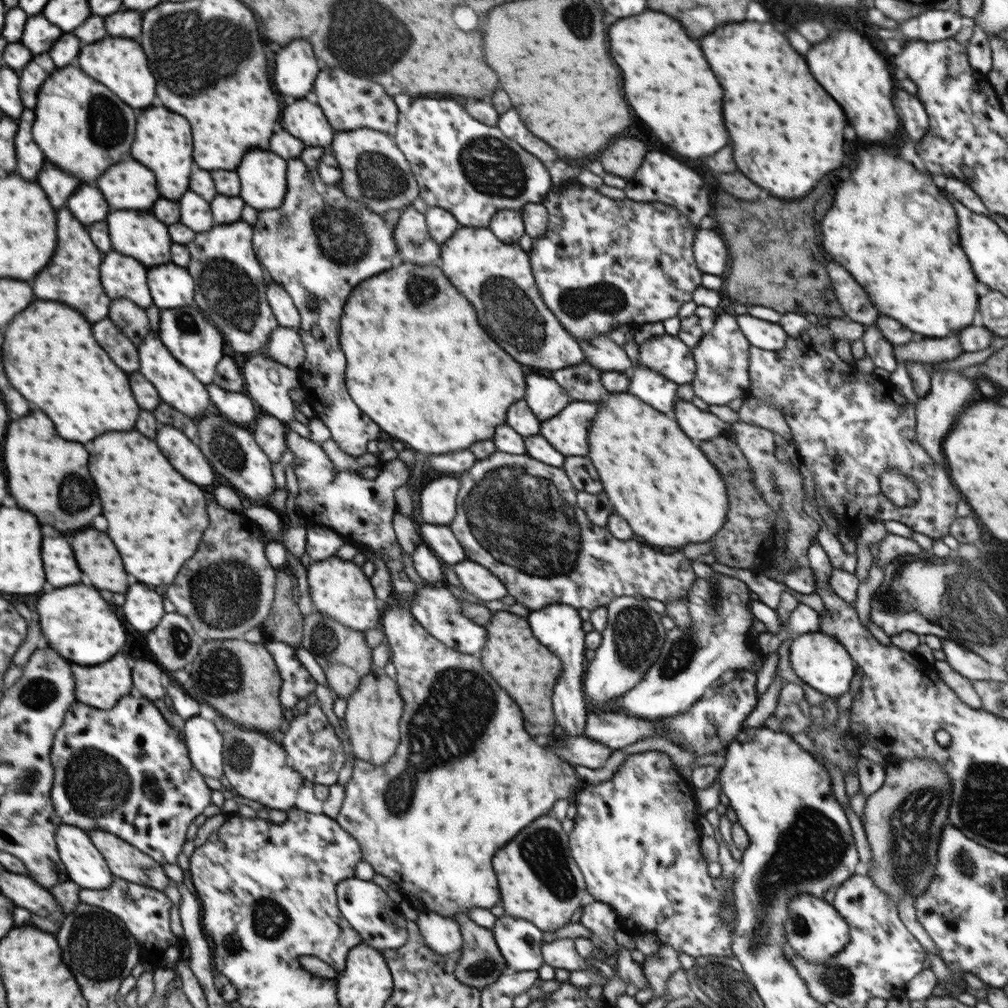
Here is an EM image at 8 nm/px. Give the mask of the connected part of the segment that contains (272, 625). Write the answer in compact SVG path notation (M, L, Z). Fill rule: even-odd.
M282 569L276 571L275 597L271 604L265 629L265 641L280 641L288 646L299 648L303 641L303 615L300 613L296 598L292 595L296 581Z

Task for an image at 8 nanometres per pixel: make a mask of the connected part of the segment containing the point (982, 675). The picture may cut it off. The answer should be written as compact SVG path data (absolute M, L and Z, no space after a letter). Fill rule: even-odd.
M942 640L946 662L971 682L990 679L990 663L982 656L950 640Z

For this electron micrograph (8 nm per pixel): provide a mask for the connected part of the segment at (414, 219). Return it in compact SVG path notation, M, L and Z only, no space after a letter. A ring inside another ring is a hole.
M408 205L394 227L399 261L440 266L441 245L430 236L425 215Z

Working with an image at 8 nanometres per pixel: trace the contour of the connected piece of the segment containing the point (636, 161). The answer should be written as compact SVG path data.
M622 138L604 150L600 162L606 172L626 179L626 176L632 176L640 168L644 154L644 142L636 138Z

